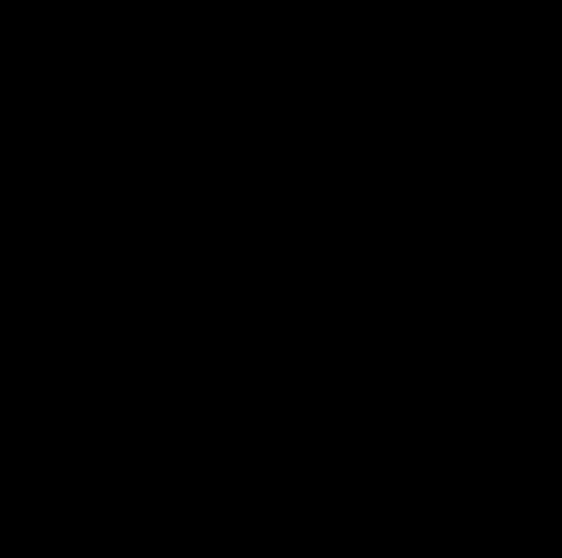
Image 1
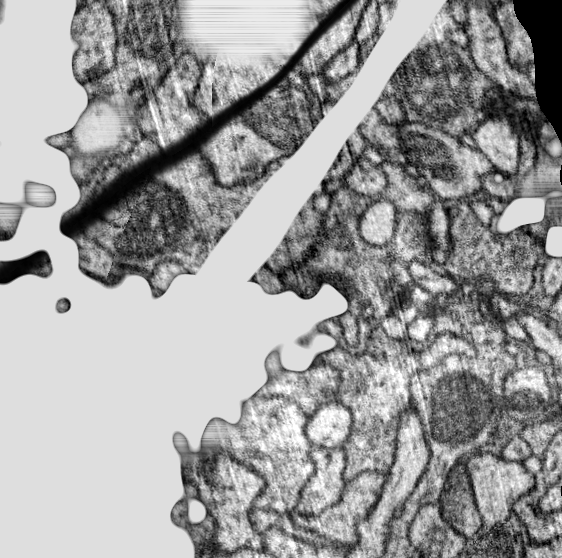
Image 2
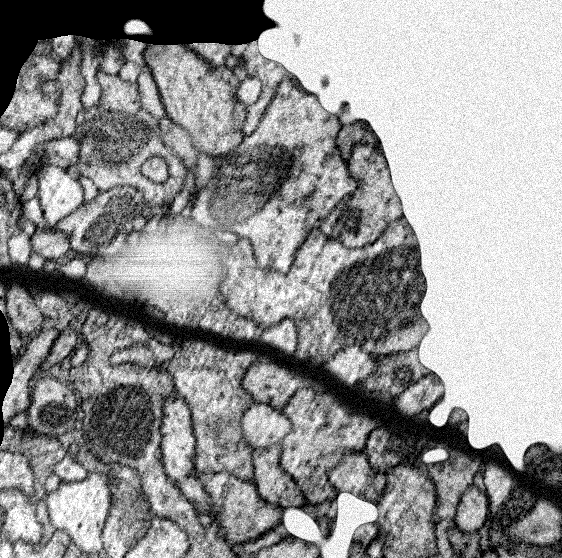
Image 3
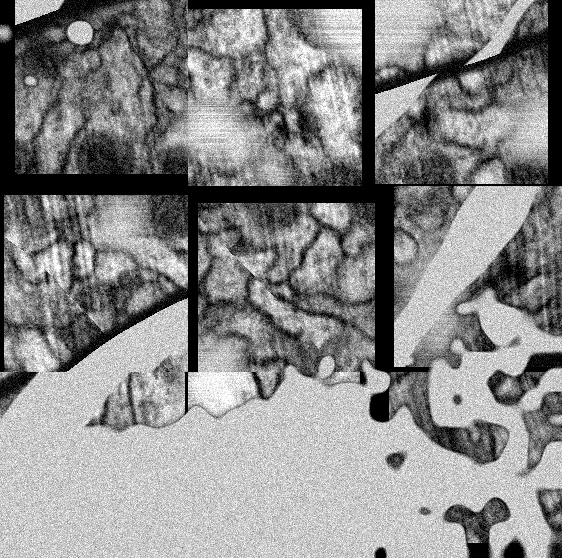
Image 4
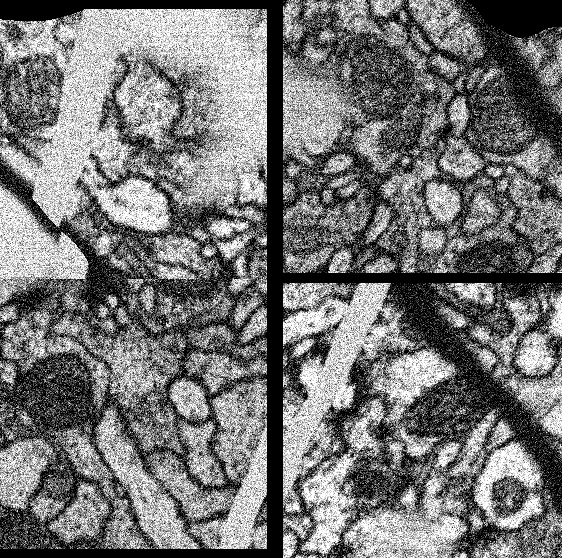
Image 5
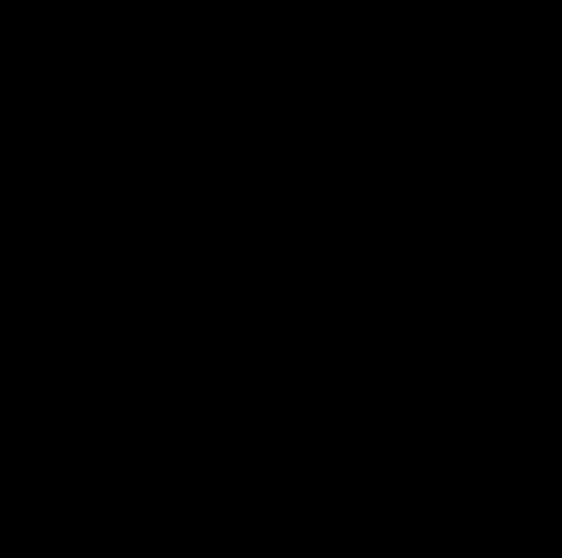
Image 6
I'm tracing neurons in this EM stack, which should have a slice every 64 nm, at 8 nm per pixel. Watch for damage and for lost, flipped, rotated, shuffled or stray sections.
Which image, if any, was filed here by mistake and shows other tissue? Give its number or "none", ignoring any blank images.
none

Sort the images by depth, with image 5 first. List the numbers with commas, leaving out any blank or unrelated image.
5, 2, 3, 4

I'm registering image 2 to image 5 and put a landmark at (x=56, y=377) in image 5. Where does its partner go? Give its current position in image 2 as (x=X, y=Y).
(x=461, y=392)

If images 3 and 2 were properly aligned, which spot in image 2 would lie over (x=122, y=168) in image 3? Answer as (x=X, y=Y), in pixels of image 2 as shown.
(x=426, y=111)

